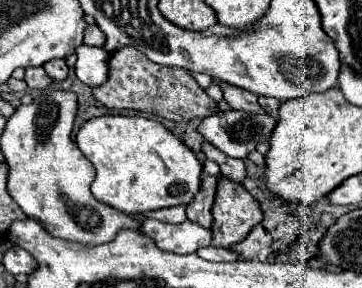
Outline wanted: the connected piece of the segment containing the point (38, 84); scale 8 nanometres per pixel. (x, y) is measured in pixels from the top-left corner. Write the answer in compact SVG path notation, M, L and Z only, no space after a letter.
M31 66L31 68L25 68L25 82L29 88L45 88L53 80L43 72L41 66Z

